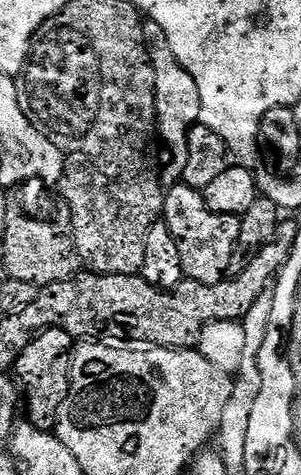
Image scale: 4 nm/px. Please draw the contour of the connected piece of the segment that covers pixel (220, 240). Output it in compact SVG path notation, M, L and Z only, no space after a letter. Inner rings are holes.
M176 185L166 192L161 215L169 233L173 233L173 241L177 241L181 269L186 278L205 285L228 278L231 261L239 245L240 216L213 213L213 209L205 205L203 193L186 185Z

